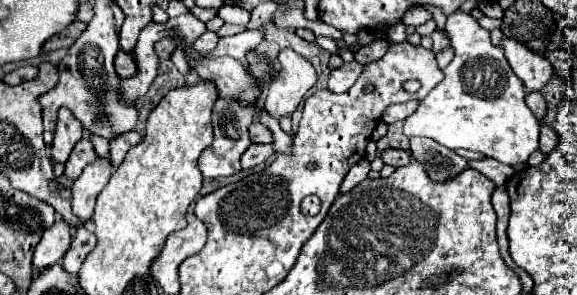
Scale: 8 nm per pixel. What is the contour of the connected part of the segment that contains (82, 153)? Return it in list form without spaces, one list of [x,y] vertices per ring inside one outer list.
[[[81,139],[77,145],[75,145],[75,149],[73,149],[73,153],[69,155],[69,159],[67,159],[67,163],[65,163],[65,177],[67,179],[77,179],[81,173],[83,173],[83,169],[87,167],[87,165],[91,165],[93,161],[97,159],[97,153],[95,153],[95,149],[93,149],[93,143],[89,141],[89,139]]]

